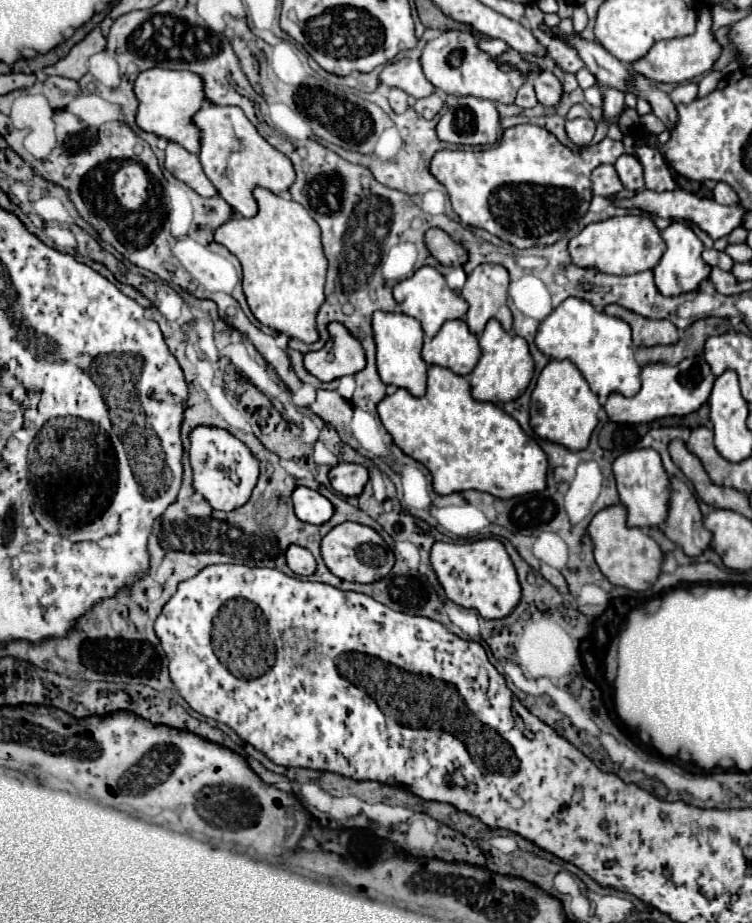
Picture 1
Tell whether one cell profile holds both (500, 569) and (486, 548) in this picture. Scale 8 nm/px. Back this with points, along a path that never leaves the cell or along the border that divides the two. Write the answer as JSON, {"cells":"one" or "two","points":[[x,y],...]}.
{"cells":"one","points":[[503,563]]}

